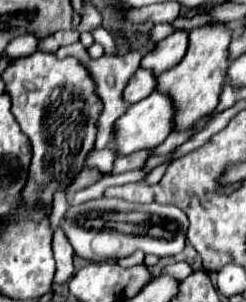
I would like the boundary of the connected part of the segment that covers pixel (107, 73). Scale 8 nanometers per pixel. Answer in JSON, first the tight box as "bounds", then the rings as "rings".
{"bounds":[56,42,140,150],"rings":[[[76,42],[76,44],[70,44],[70,46],[60,48],[56,54],[58,54],[58,58],[76,56],[76,58],[78,58],[80,62],[84,62],[86,68],[90,70],[90,74],[92,74],[92,78],[94,78],[94,84],[96,84],[96,92],[98,92],[100,100],[104,102],[104,110],[102,110],[102,116],[100,116],[100,120],[98,120],[96,148],[98,148],[98,150],[106,148],[106,146],[112,142],[114,122],[116,122],[122,114],[126,114],[126,110],[130,108],[130,102],[126,102],[126,100],[122,98],[122,92],[124,92],[124,88],[126,88],[126,82],[132,78],[134,70],[140,66],[140,52],[130,50],[130,52],[126,52],[124,56],[102,56],[102,58],[98,58],[98,60],[92,60],[92,58],[88,56],[86,48],[84,48],[80,42]]]}

